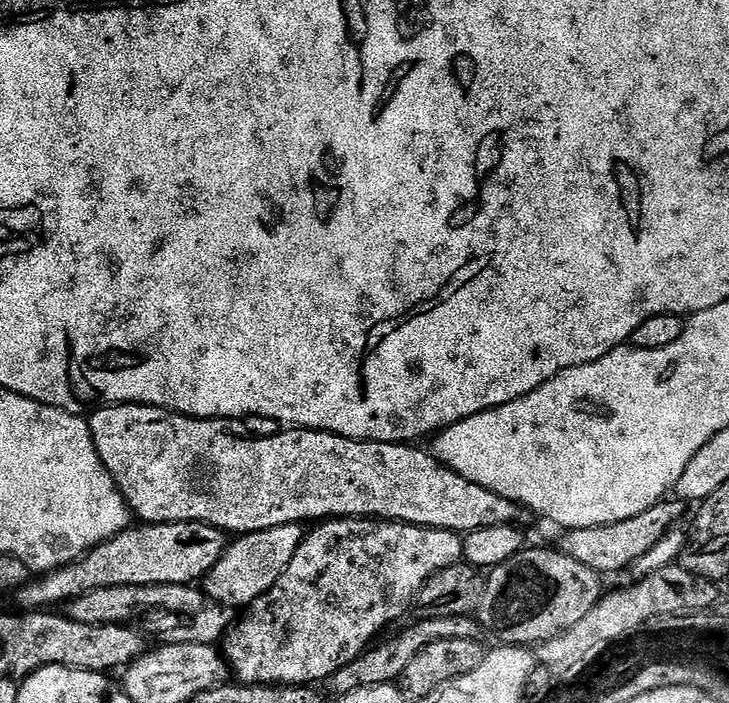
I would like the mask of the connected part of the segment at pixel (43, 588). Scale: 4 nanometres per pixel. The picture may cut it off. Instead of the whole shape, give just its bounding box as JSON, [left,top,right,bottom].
[14,522,230,610]

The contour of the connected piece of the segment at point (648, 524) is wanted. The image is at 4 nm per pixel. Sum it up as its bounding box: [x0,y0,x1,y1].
[558,498,689,574]

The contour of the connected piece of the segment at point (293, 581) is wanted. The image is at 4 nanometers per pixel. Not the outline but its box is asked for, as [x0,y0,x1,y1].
[222,518,464,685]

